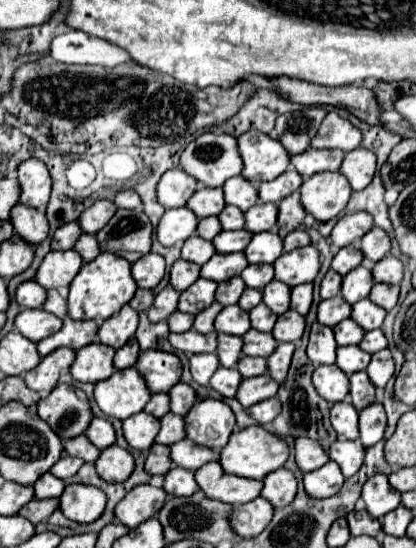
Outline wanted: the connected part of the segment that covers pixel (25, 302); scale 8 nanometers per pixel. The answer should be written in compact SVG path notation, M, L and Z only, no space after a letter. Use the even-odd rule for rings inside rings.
M28 280L28 282L22 282L16 290L16 302L20 306L28 306L28 308L40 308L44 302L46 302L46 290L34 282L34 280Z

